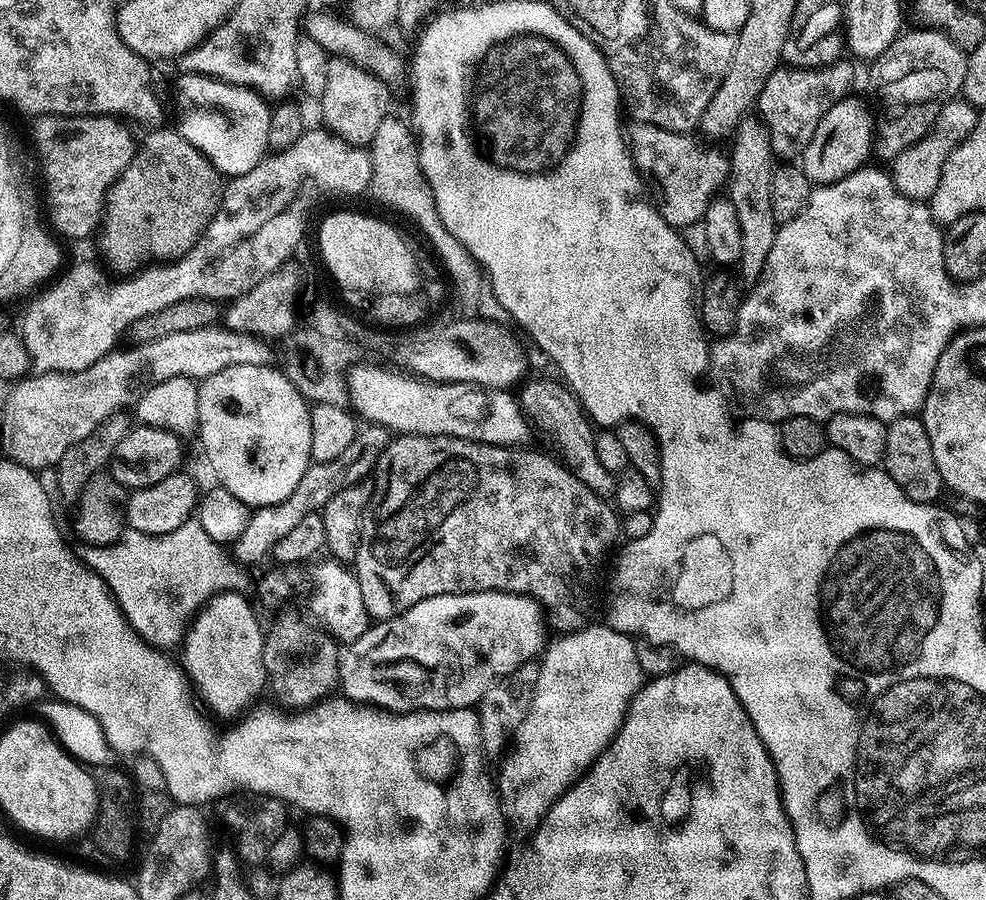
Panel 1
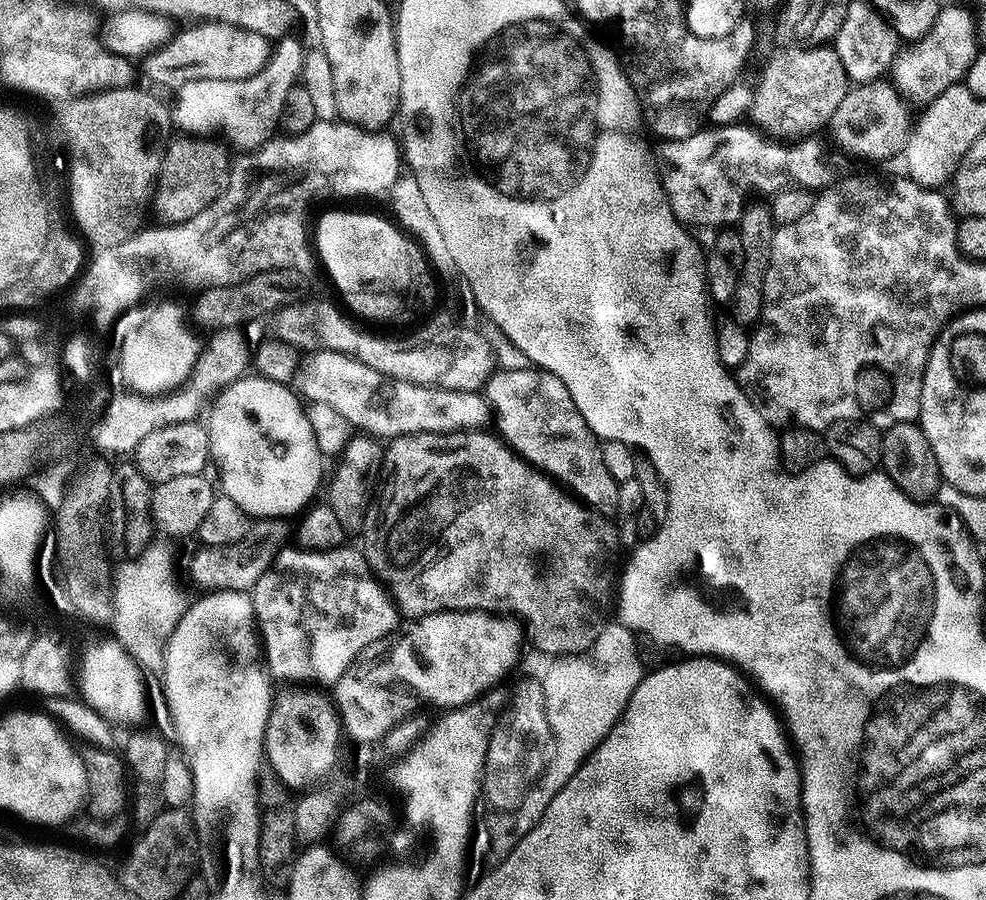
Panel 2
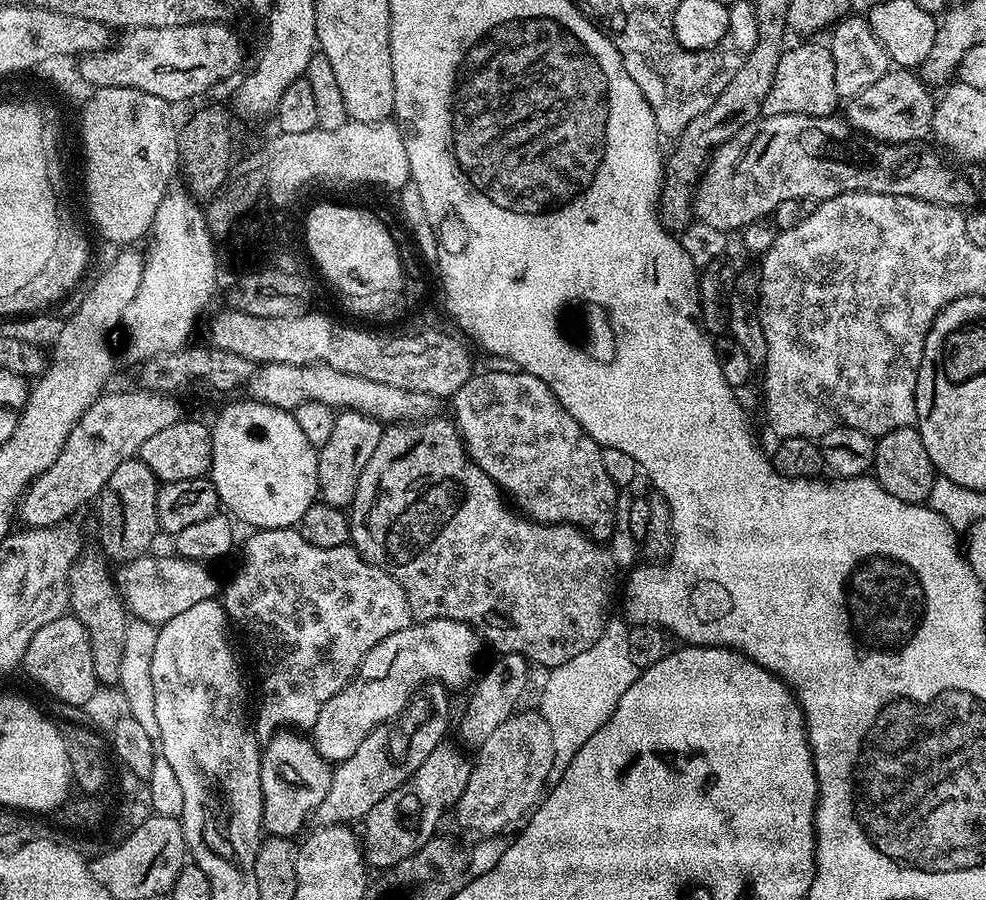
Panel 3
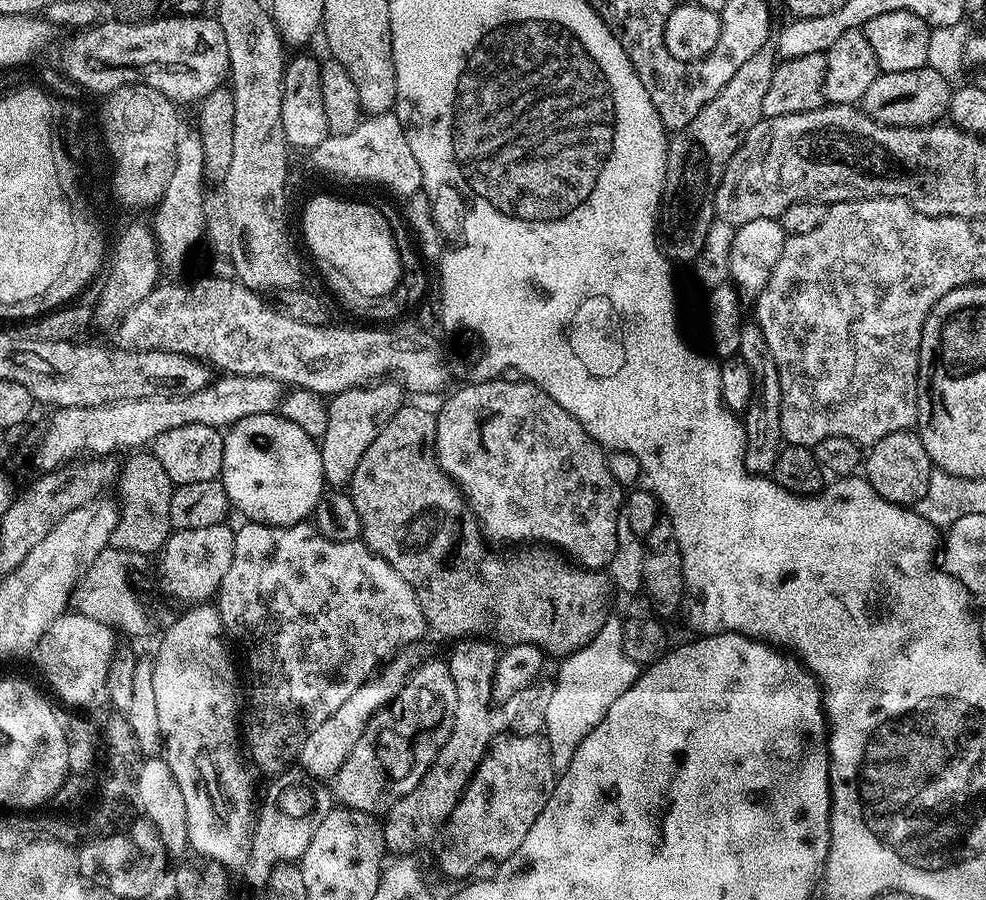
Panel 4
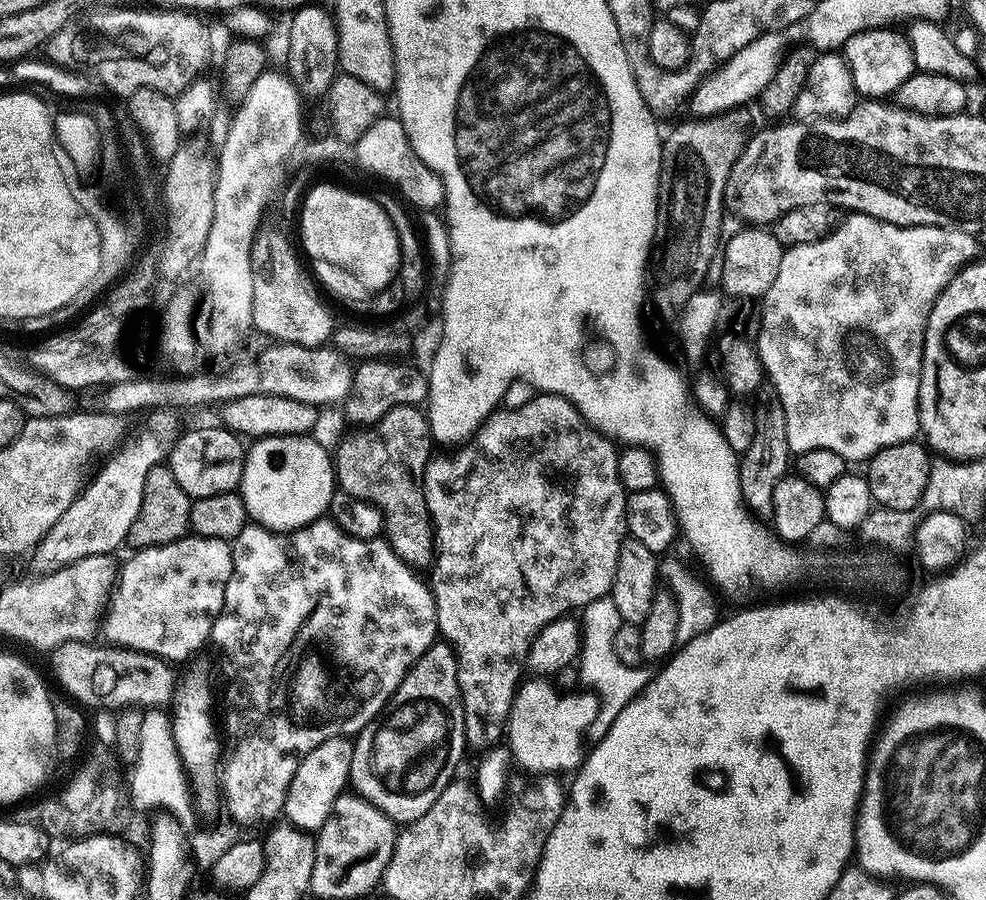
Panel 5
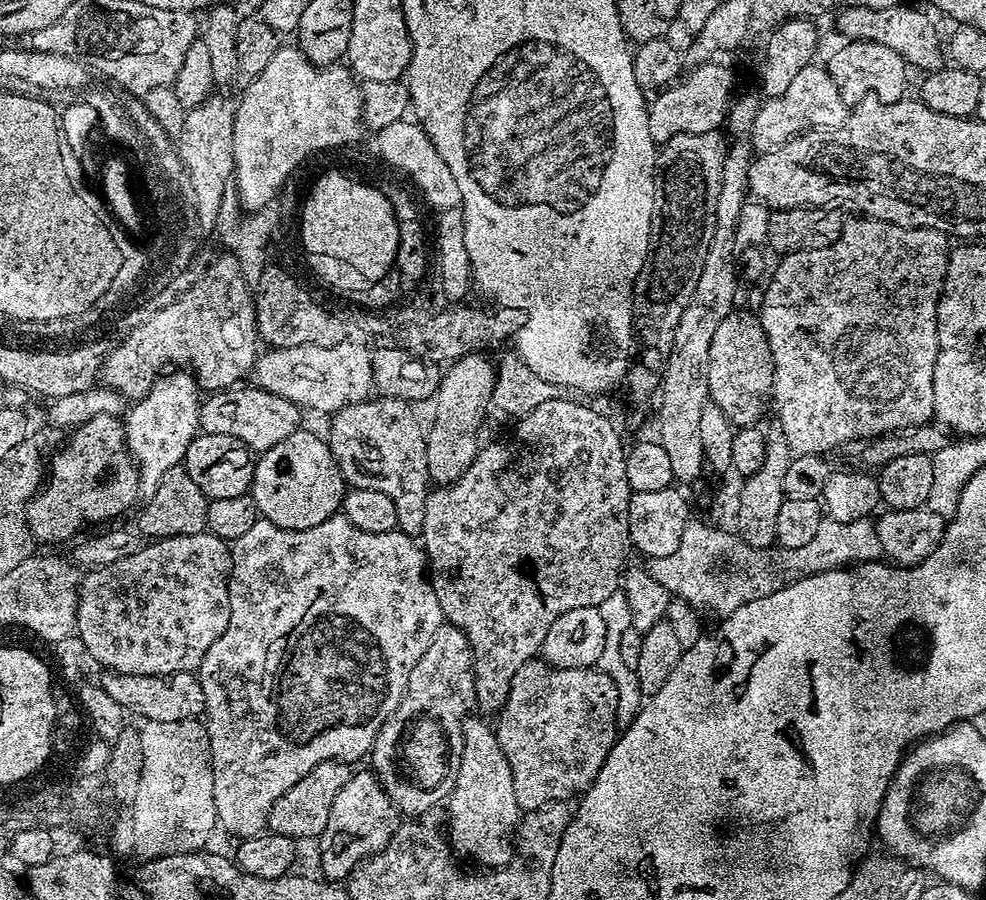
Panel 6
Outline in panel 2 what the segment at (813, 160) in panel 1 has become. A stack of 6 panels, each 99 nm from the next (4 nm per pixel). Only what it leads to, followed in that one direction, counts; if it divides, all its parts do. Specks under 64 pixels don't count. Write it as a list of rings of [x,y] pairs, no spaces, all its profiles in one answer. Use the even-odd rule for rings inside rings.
[[[883,79],[873,80],[871,84],[857,84],[849,87],[846,98],[842,98],[838,110],[834,110],[832,115],[830,121],[832,136],[842,151],[849,152],[860,160],[888,160],[891,156],[899,157],[904,151],[904,144],[908,140],[910,131],[910,116],[908,120],[906,107],[908,106],[904,97],[892,87],[891,83]]]

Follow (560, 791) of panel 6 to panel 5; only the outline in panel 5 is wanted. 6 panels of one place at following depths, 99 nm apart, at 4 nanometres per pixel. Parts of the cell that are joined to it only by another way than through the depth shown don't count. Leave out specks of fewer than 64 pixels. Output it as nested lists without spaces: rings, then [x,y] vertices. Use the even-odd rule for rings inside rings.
[[[528,679],[517,687],[516,697],[512,700],[512,713],[508,716],[506,744],[511,759],[534,772],[540,772],[536,774],[571,773],[579,769],[582,763],[580,739],[585,739],[588,727],[600,709],[597,697],[588,690],[559,696],[548,685],[551,683],[547,679]]]

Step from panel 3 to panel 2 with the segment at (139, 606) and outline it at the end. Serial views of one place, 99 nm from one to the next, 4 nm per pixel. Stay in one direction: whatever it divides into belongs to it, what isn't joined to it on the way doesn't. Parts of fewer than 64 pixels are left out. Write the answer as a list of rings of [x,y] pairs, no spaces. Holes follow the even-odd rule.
[[[264,518],[259,522],[253,523],[249,527],[246,535],[240,540],[235,540],[229,544],[210,544],[201,547],[200,553],[192,560],[192,576],[200,584],[205,584],[205,589],[215,590],[218,592],[248,592],[256,585],[258,578],[266,569],[272,567],[272,562],[276,558],[276,553],[280,551],[284,540],[285,521],[280,518]]]

